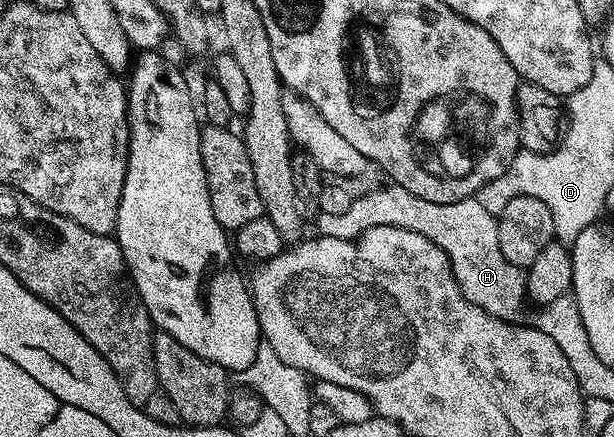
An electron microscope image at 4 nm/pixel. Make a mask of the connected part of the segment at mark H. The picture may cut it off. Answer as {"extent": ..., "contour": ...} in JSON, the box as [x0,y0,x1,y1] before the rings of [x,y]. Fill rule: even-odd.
{"extent":[316,184,527,319],"contour":[[[393,184],[385,185],[379,190],[370,190],[367,194],[360,195],[359,198],[357,195],[351,201],[348,212],[344,212],[344,216],[328,216],[319,213],[316,219],[317,233],[327,238],[355,239],[362,231],[377,226],[399,226],[400,228],[408,228],[412,232],[420,232],[420,236],[428,236],[448,256],[458,286],[468,301],[484,307],[489,314],[497,318],[517,319],[518,309],[521,308],[522,302],[527,301],[526,275],[523,267],[513,266],[508,264],[508,260],[504,260],[504,252],[500,252],[500,236],[498,235],[496,215],[487,212],[478,203],[477,197],[465,198],[456,204],[431,204],[429,200],[420,200],[420,196],[412,196],[412,192],[408,192],[404,188]]]}

